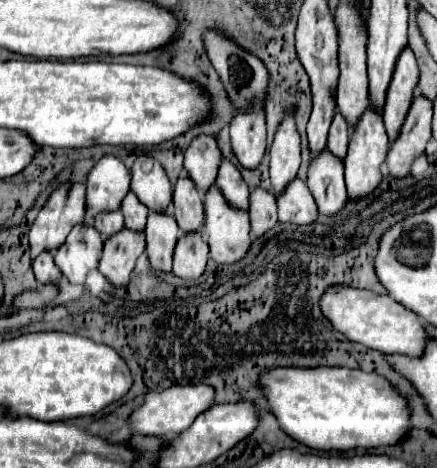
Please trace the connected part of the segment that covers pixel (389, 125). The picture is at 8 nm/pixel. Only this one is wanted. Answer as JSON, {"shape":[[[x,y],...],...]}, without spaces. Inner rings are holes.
{"shape":[[[407,45],[395,63],[395,71],[385,95],[383,121],[389,133],[389,139],[395,139],[399,133],[399,123],[403,123],[403,115],[407,115],[407,107],[411,105],[411,95],[419,79],[419,69],[415,63],[415,55]]]}

